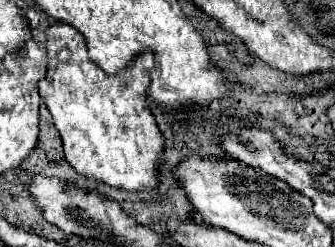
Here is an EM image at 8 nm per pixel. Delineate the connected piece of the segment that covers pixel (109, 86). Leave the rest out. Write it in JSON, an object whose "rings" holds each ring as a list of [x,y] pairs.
{"rings":[[[54,22],[46,28],[46,48],[48,48],[48,72],[40,80],[40,96],[46,106],[50,106],[50,114],[54,126],[58,128],[64,144],[64,156],[72,164],[72,168],[84,176],[92,176],[108,186],[124,188],[138,192],[142,188],[156,188],[158,174],[156,164],[162,156],[164,136],[160,134],[156,120],[146,102],[146,92],[150,86],[148,70],[154,66],[154,54],[144,50],[138,54],[130,66],[118,70],[116,74],[106,74],[98,64],[88,58],[86,42],[80,32],[68,24]]]}

